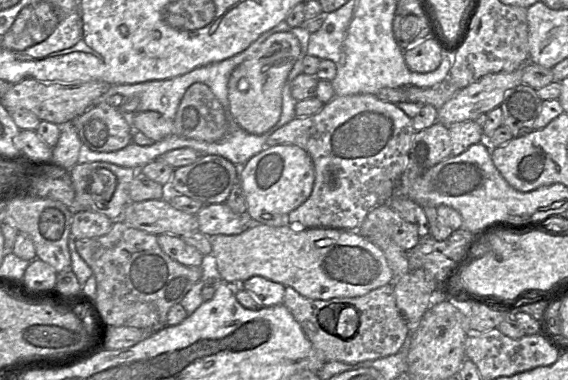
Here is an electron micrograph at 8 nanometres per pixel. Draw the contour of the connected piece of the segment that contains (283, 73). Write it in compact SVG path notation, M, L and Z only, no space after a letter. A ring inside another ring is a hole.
M280 32L267 38L252 57L234 69L228 83L228 114L247 133L261 135L279 121L283 87L301 54L298 39Z

